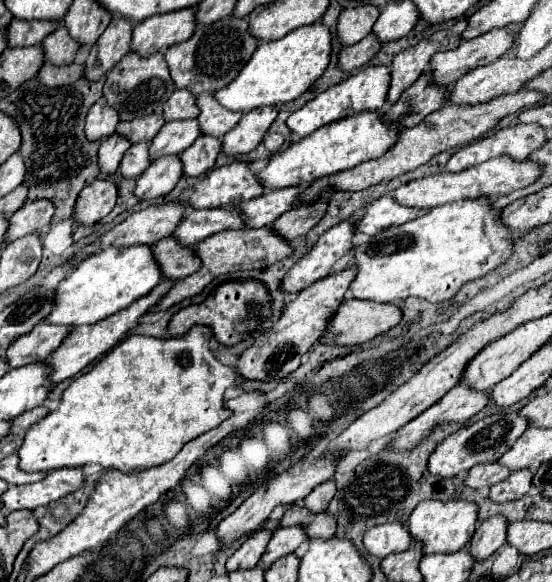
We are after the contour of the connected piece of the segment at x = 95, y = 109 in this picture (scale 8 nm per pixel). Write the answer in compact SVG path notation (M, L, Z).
M100 98L88 112L86 118L86 136L88 140L100 140L110 136L112 132L116 132L116 124L120 122L120 118L116 116L114 108L108 108L106 100Z

